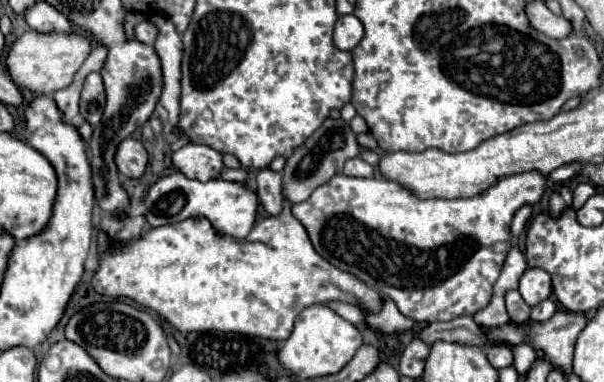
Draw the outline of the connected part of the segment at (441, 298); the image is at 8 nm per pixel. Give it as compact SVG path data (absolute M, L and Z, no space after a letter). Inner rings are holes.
M531 171L531 173L519 173L519 175L511 175L511 177L505 177L501 179L499 183L495 183L493 187L489 187L487 191L475 195L475 197L469 197L469 199L419 199L417 195L409 193L409 189L405 189L403 185L397 185L397 181L389 181L389 179L377 179L377 177L371 177L371 179L361 179L361 177L347 177L347 175L337 175L333 179L329 179L325 185L317 187L311 197L307 201L303 201L301 205L293 205L291 207L291 213L295 215L295 219L299 219L303 223L303 227L307 229L309 233L309 239L315 247L315 251L327 259L331 265L335 265L337 269L341 271L347 271L347 273L353 273L359 281L365 281L365 285L369 285L371 289L377 289L381 295L389 297L395 301L395 305L401 309L401 313L405 317L411 317L415 321L451 321L455 317L461 317L461 315L475 315L477 311L485 309L493 297L493 285L501 273L501 267L505 263L505 257L507 253L495 253L493 251L493 245L499 243L499 241L505 241L509 243L511 241L511 221L513 221L513 215L515 211L529 203L537 203L541 199L545 191L545 175L537 173L537 171Z

